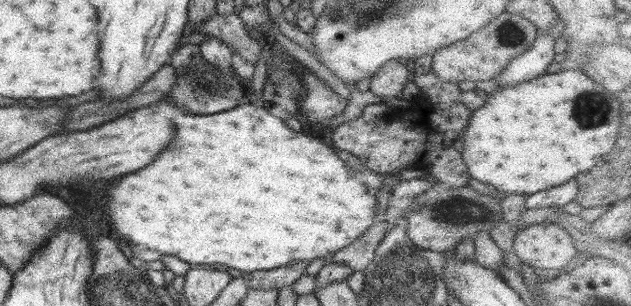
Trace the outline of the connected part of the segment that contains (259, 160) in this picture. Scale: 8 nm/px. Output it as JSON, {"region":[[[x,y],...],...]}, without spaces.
{"region":[[[249,102],[232,110],[212,114],[212,116],[188,116],[186,122],[176,126],[174,138],[150,162],[150,166],[118,178],[108,190],[105,189],[100,194],[97,209],[112,224],[112,228],[120,236],[121,243],[155,250],[161,255],[178,256],[180,260],[188,262],[193,267],[200,267],[203,264],[224,264],[224,266],[236,268],[236,270],[246,274],[254,271],[272,270],[294,261],[311,262],[316,258],[324,258],[327,254],[334,254],[354,240],[358,240],[358,236],[368,232],[368,228],[372,228],[380,220],[374,213],[377,204],[375,194],[368,194],[366,186],[356,178],[356,173],[346,167],[346,163],[337,156],[335,150],[330,146],[322,144],[316,138],[292,132],[284,124],[286,123],[275,118],[262,106],[255,106]]]}

